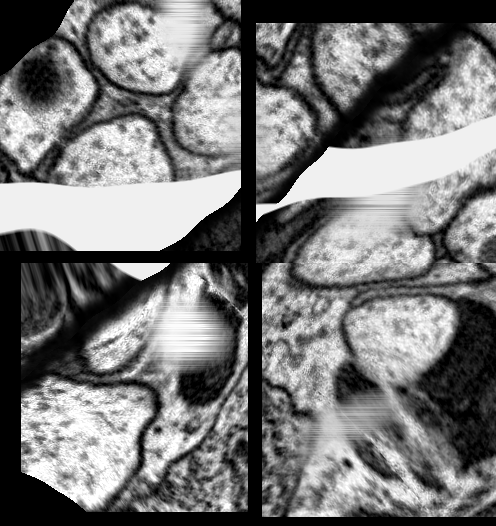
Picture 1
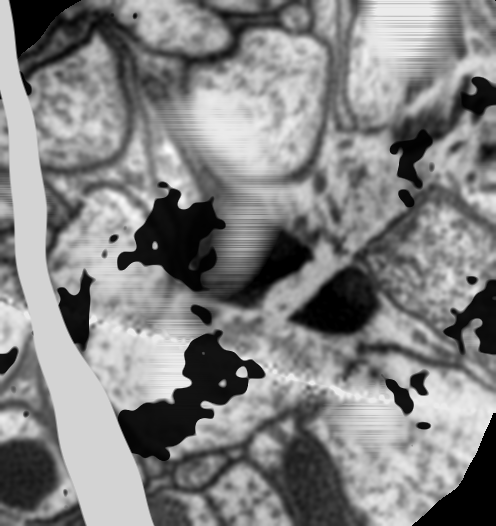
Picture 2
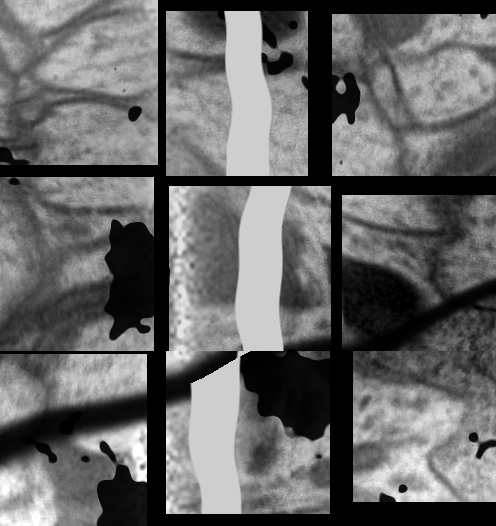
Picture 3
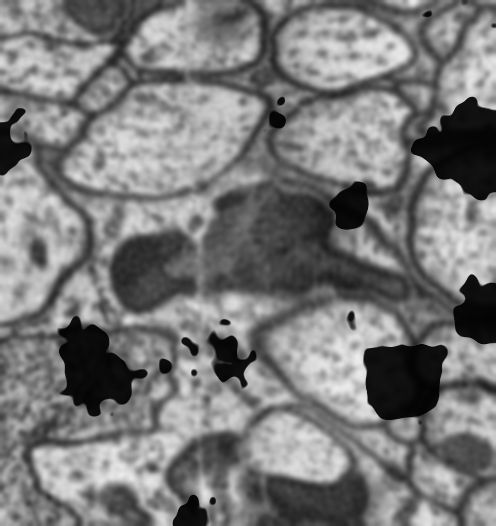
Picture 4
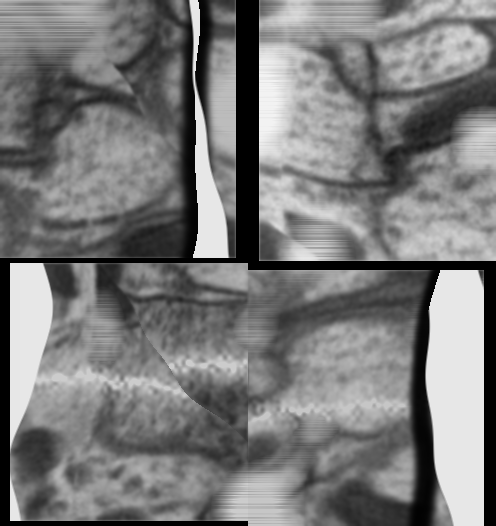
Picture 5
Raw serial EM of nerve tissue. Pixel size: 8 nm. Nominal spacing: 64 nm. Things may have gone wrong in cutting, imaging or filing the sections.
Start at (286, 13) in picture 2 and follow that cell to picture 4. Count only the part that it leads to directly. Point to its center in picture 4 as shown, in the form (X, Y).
(407, 428)

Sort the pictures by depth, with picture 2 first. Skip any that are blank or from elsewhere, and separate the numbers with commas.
2, 5, 3, 1, 4

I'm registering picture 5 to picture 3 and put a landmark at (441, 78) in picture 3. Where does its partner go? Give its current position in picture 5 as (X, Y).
(433, 48)

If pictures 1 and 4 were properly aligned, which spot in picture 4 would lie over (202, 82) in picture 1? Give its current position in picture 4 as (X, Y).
(364, 105)

